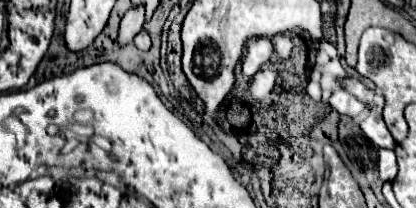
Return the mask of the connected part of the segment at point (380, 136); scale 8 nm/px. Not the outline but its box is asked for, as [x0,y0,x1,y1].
[361,92,395,148]

